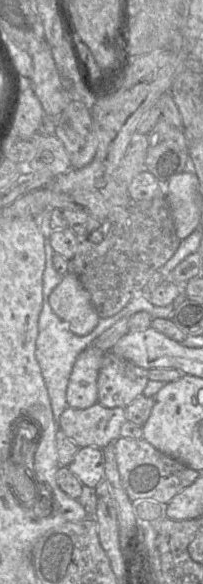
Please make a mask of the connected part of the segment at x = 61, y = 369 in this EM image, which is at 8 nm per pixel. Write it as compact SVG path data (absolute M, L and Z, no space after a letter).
M45 209L34 218L39 230L44 236L46 256L45 270L43 273L43 300L42 309L38 319L38 336L36 339L35 356L40 366L41 373L49 394L54 418L56 422L58 422L60 415L68 407L66 401L66 390L72 367L74 365L74 362L76 361L77 356L85 348L90 346L99 335L110 328L115 323L115 318L114 316L108 318L100 318L96 327L89 334L78 336L70 330L68 324L65 321L60 319L53 312L49 304L49 295L51 294L53 289L60 283L62 275L60 275L55 270L53 265L52 258L55 251L52 248L49 240L49 236L53 231L50 226L51 210L52 209Z

